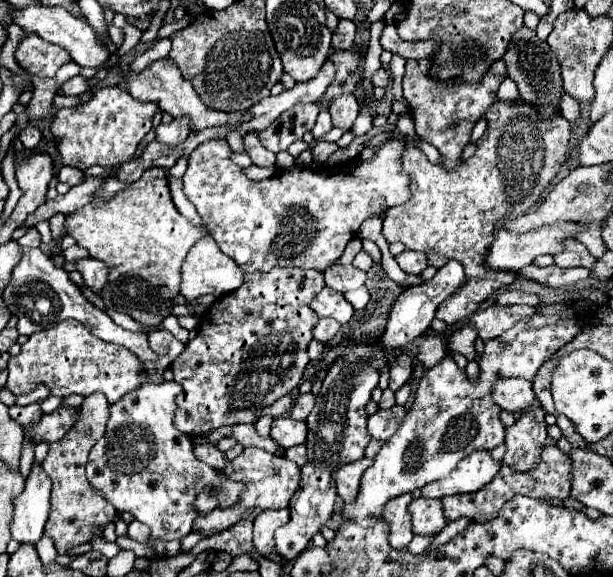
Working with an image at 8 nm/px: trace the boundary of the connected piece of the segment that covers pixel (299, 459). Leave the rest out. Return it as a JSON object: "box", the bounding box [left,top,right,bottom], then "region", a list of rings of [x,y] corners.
{"box":[286,446,308,468],"region":[[[294,446],[286,450],[286,458],[292,460],[294,464],[298,464],[298,468],[302,468],[308,460],[306,460],[306,446]]]}

